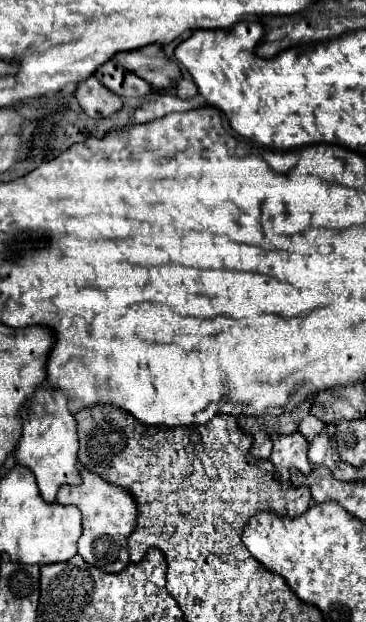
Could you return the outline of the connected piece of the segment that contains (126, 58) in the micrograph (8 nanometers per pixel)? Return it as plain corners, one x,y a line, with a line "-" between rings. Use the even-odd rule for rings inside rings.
151,44
135,52
117,54
115,60
145,82
149,82
155,90
171,90
175,82
183,78
181,66
177,62
171,62
165,56
163,46
159,44

